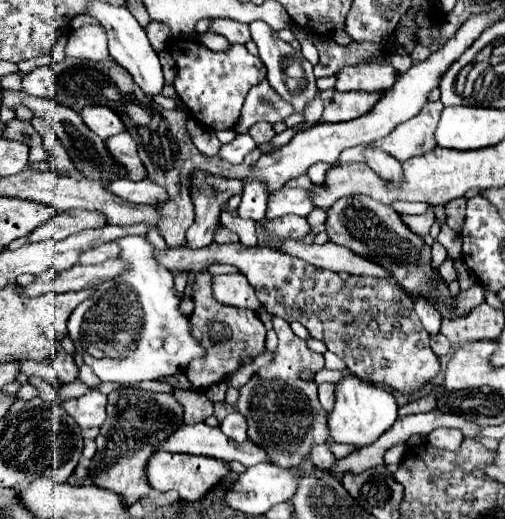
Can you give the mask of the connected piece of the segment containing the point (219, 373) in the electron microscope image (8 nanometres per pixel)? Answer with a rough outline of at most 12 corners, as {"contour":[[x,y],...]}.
{"contour":[[198,274],[192,334],[208,356],[186,374],[198,390],[264,352],[256,312],[218,304]]}

